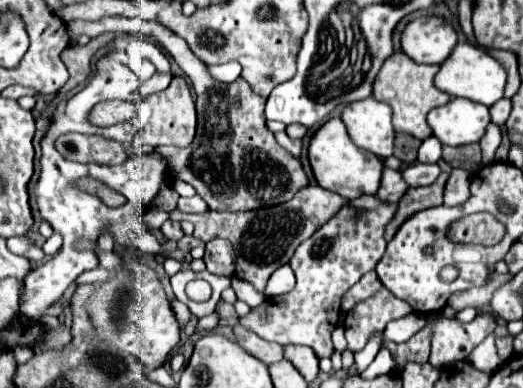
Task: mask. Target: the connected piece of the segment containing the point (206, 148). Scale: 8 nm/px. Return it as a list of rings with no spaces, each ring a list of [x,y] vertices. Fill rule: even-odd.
[[[102,18],[98,22],[74,20],[66,26],[70,44],[76,44],[78,36],[86,34],[96,38],[104,32],[120,34],[144,34],[154,36],[168,54],[176,60],[182,72],[192,80],[196,90],[196,110],[198,110],[198,130],[196,138],[186,148],[158,146],[156,152],[168,162],[170,174],[176,180],[184,180],[196,188],[196,194],[208,204],[210,210],[258,210],[274,204],[288,202],[300,188],[308,184],[302,162],[286,152],[266,126],[264,104],[266,98],[256,94],[244,78],[230,84],[218,82],[210,76],[204,62],[200,62],[186,40],[176,36],[172,30],[158,22],[148,22],[140,18]]]

